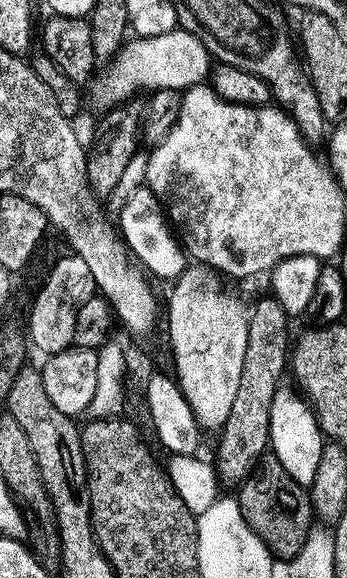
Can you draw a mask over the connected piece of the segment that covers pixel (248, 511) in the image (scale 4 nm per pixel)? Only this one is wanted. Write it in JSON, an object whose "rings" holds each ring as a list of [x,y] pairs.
{"rings":[[[272,452],[261,455],[255,469],[240,487],[242,488],[237,499],[242,517],[265,542],[271,554],[280,560],[290,560],[299,554],[313,524],[311,501],[306,489],[285,472]]]}

